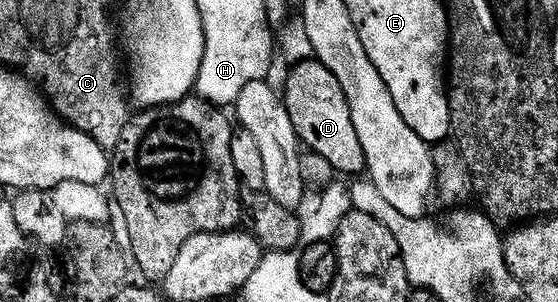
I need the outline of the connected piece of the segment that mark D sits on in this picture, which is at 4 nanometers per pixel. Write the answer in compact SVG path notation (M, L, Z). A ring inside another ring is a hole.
M316 59L298 61L288 68L283 100L287 115L291 115L291 127L295 127L298 142L308 152L323 155L323 159L327 159L327 163L331 163L338 174L360 174L365 167L363 143L359 143L359 135L355 135L351 111L347 107L347 95L343 95L339 79L335 79L335 75L331 75L331 71L327 71L327 67L323 67L323 63Z

